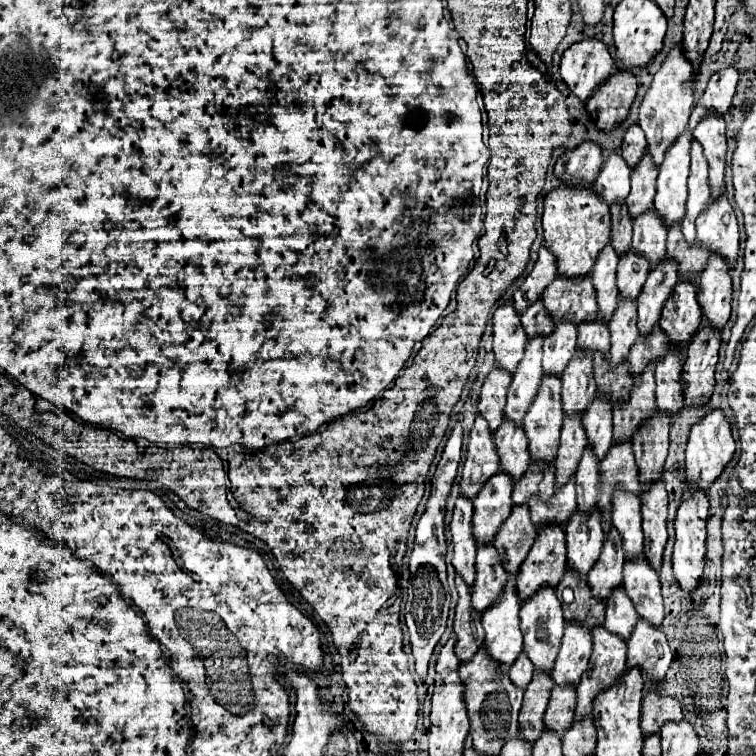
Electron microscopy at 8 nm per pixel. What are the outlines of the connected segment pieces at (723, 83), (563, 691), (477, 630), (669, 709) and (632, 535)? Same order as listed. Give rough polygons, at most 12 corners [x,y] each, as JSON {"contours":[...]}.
{"contours":[[[719,71],[691,111],[691,129],[711,113],[725,115],[739,71]],[[553,687],[545,727],[559,735],[571,729],[577,695]],[[457,577],[455,653],[469,661],[483,645],[481,617],[469,603],[469,587]],[[647,693],[641,707],[643,737],[681,721],[679,699]],[[613,493],[613,527],[625,559],[643,555],[641,501]]]}

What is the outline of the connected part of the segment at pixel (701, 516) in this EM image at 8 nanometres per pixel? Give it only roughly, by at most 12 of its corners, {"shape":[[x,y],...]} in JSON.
{"shape":[[689,495],[675,521],[673,573],[683,591],[701,585],[705,495]]}

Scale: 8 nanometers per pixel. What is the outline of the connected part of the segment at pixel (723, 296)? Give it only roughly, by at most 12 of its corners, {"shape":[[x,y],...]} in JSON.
{"shape":[[709,257],[697,301],[721,331],[731,315],[731,271]]}

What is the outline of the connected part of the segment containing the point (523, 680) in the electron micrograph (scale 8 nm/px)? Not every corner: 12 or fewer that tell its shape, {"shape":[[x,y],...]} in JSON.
{"shape":[[521,653],[509,669],[513,685],[525,689],[533,677],[533,663]]}

